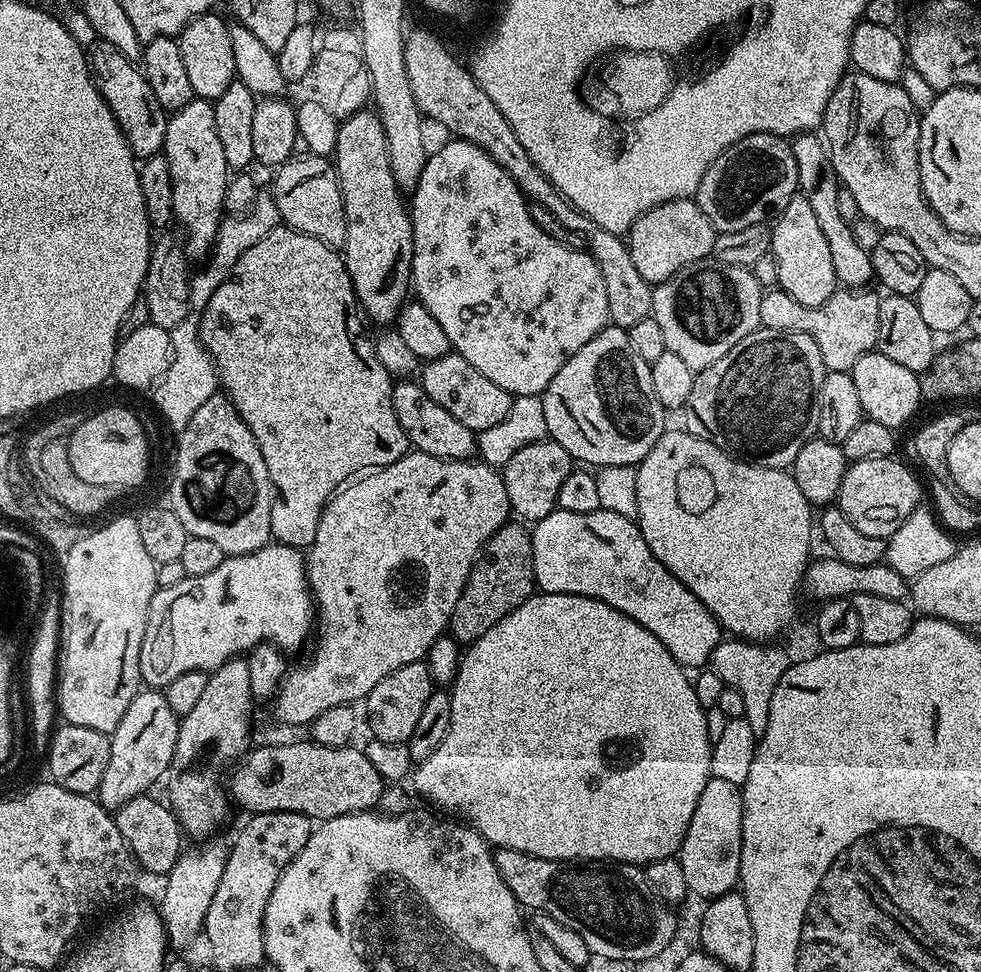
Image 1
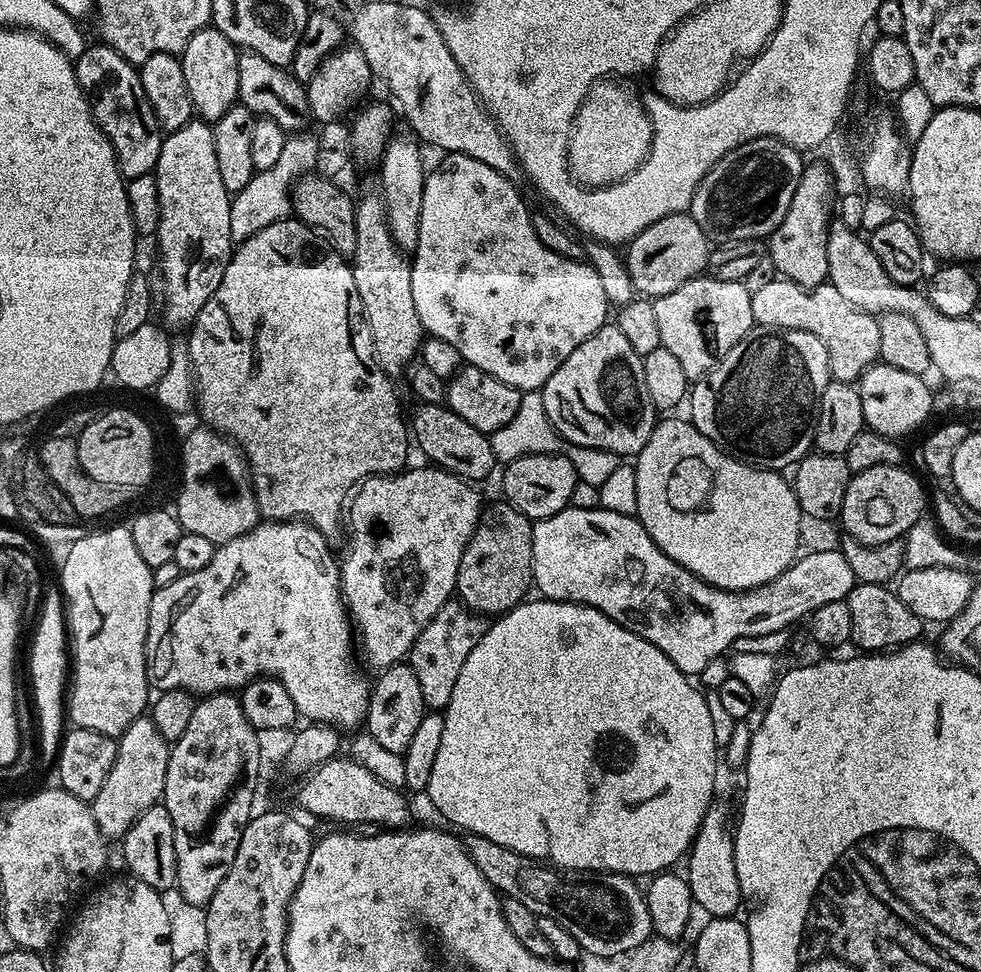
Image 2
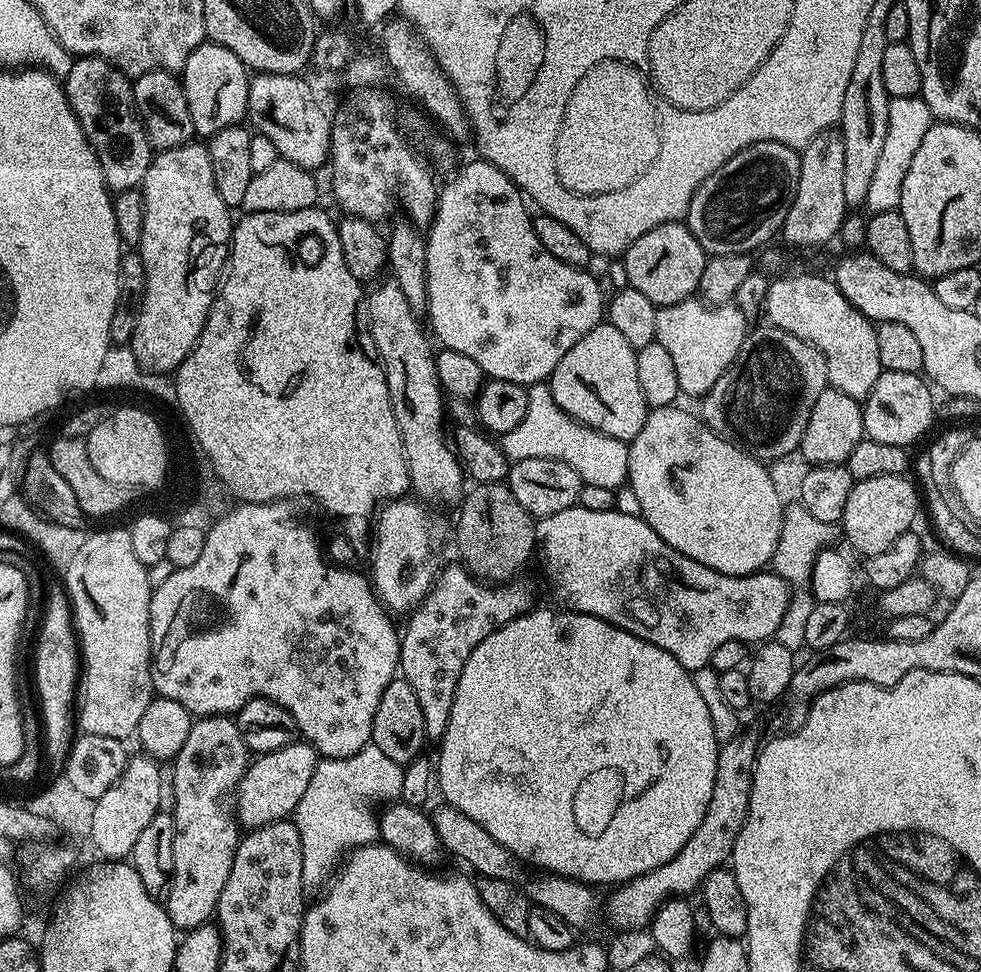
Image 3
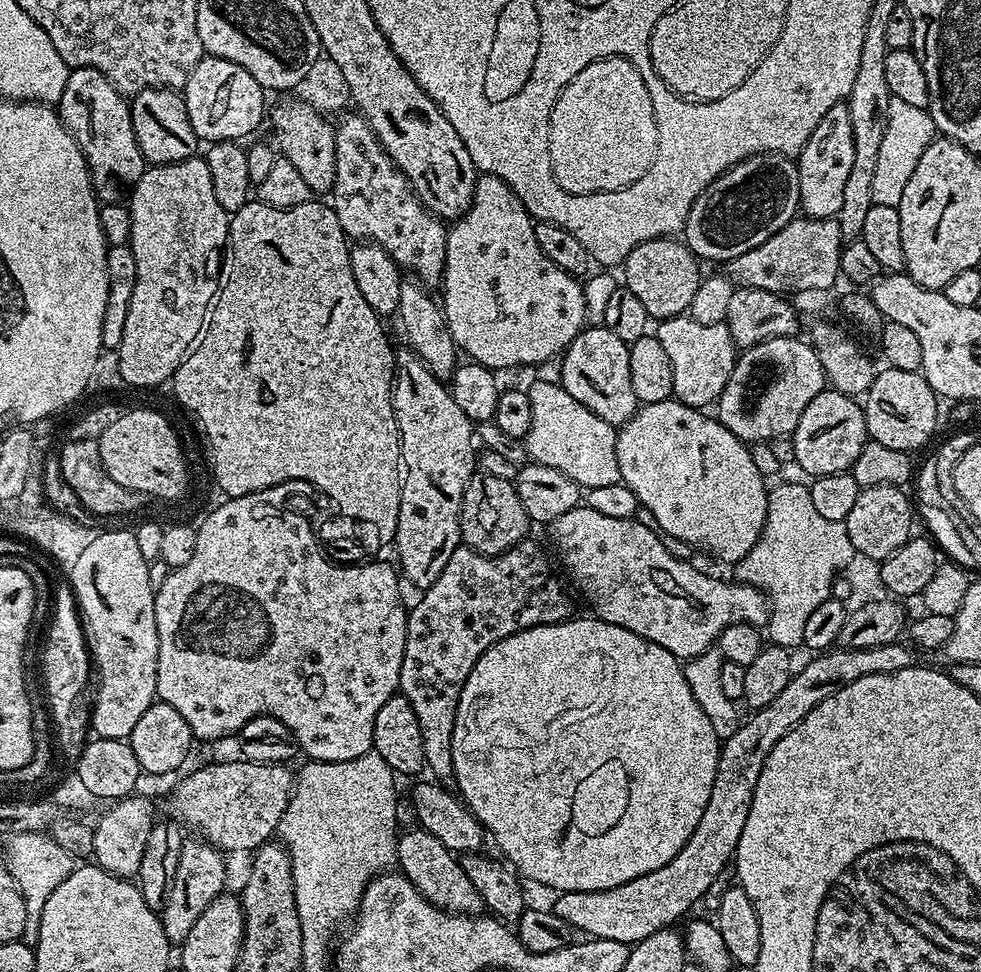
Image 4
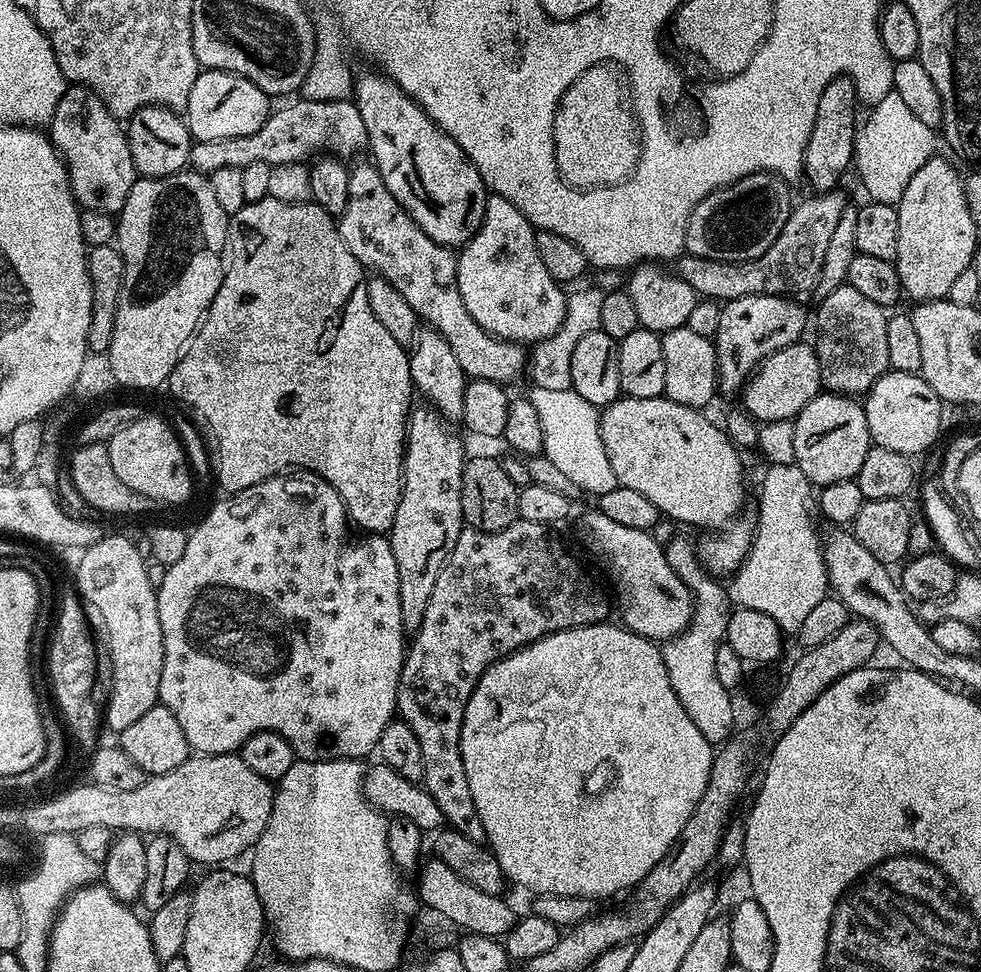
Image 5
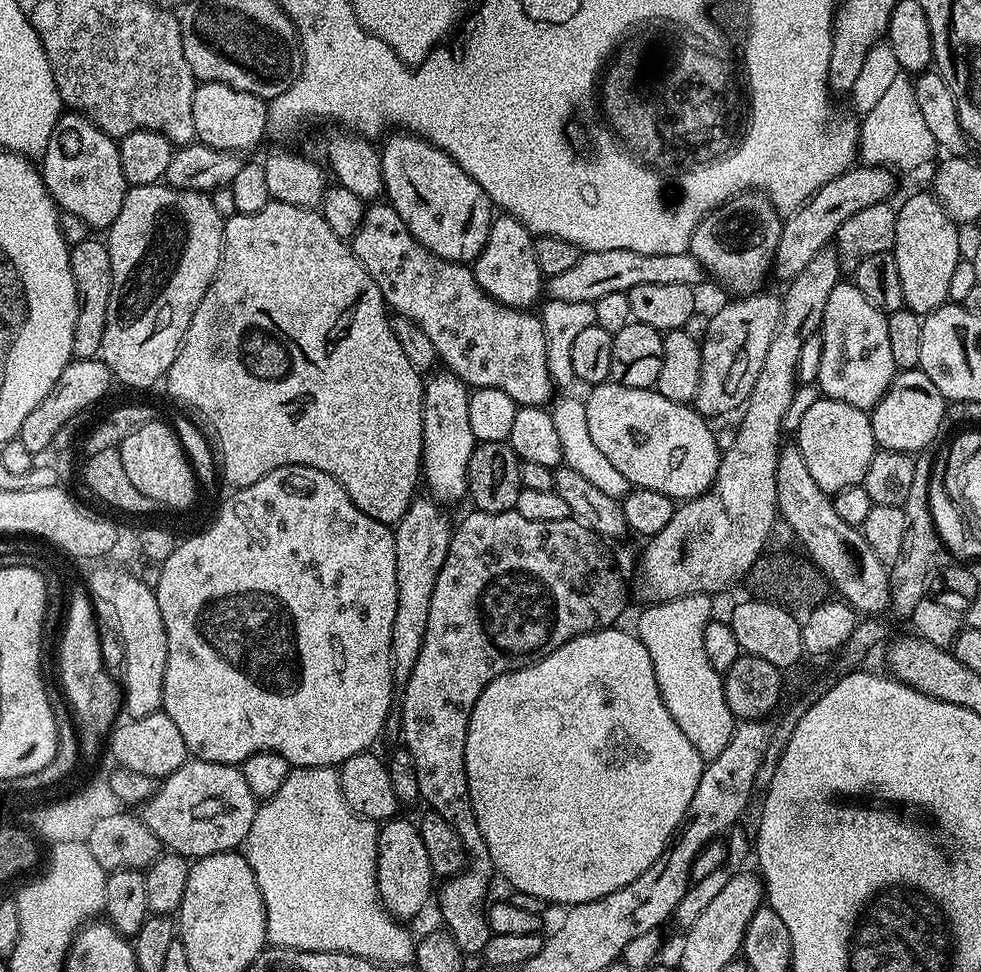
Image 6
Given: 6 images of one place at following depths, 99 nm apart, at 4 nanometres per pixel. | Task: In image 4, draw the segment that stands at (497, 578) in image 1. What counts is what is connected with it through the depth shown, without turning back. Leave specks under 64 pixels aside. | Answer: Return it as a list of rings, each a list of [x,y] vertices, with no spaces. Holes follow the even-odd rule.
[[[483,474],[473,475],[464,487],[460,503],[460,538],[467,547],[484,556],[500,556],[527,537],[524,535],[528,527],[530,521],[513,481]]]

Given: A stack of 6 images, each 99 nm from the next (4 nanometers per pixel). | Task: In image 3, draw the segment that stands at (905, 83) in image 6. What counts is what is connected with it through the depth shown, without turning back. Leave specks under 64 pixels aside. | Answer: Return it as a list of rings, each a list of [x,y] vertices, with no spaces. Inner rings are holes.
[[[907,96],[889,99],[890,122],[886,122],[886,142],[882,142],[882,154],[878,157],[878,166],[874,170],[874,178],[870,181],[870,191],[866,193],[864,204],[869,213],[895,212],[899,209],[902,198],[902,182],[906,179],[906,170],[910,170],[910,161],[914,158],[918,146],[922,143],[922,137],[926,130],[934,122],[930,106],[926,106],[924,97]]]

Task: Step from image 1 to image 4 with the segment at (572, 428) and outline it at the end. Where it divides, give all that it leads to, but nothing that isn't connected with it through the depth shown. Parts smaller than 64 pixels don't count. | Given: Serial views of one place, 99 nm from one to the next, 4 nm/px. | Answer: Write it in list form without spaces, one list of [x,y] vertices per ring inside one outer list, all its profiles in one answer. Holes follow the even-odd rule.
[[[588,326],[574,337],[568,348],[564,349],[560,360],[560,385],[566,390],[566,394],[570,394],[570,398],[582,402],[582,406],[586,406],[591,412],[598,414],[598,418],[602,418],[614,426],[625,424],[636,413],[638,407],[634,385],[630,382],[629,347],[626,342],[622,342],[622,338],[610,334],[608,328]]]

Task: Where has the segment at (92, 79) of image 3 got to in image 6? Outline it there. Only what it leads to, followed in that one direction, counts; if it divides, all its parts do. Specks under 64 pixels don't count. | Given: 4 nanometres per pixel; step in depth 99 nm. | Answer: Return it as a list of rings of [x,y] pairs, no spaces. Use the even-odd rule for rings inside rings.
[[[68,110],[63,113],[60,117],[60,121],[54,126],[54,130],[50,134],[50,142],[46,146],[44,155],[42,157],[42,163],[39,165],[40,175],[44,177],[44,184],[48,188],[48,193],[52,195],[52,201],[56,204],[57,209],[60,212],[69,212],[74,214],[78,218],[82,218],[82,222],[88,224],[89,229],[106,230],[114,222],[114,218],[118,218],[118,210],[122,210],[122,202],[126,198],[126,194],[129,190],[129,185],[126,182],[126,178],[122,174],[122,158],[120,157],[120,146],[119,143],[113,137],[106,135],[98,125],[92,120],[88,119],[83,112],[75,110]]]

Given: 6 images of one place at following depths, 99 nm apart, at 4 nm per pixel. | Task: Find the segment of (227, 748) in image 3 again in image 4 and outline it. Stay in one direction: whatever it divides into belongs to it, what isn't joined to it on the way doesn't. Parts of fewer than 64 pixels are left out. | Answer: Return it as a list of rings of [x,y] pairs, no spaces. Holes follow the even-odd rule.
[[[185,839],[178,858],[178,870],[174,870],[174,886],[170,886],[166,906],[158,912],[169,945],[179,946],[186,938],[190,938],[190,930],[194,930],[194,922],[198,922],[202,910],[206,910],[206,906],[210,906],[210,902],[214,902],[214,898],[225,891],[224,879],[228,872],[224,869],[224,860],[225,853],[208,841]]]

